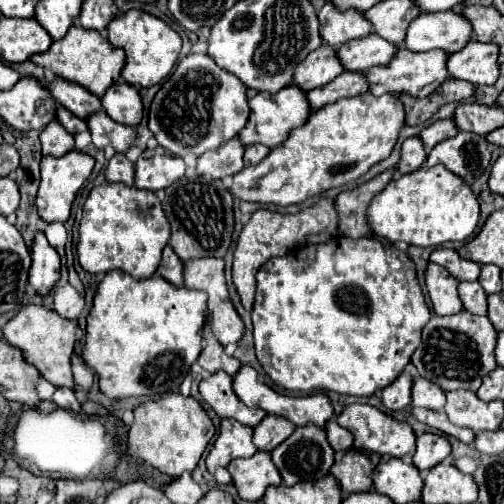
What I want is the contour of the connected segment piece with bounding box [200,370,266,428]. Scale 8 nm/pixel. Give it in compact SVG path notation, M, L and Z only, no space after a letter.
M222 370L210 374L206 380L200 382L200 394L216 410L220 418L232 418L238 420L240 424L254 428L266 416L264 410L248 408L246 404L240 402L232 388L232 378Z

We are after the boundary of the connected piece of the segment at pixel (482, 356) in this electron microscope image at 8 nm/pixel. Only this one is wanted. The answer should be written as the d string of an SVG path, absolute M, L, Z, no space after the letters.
M462 310L452 316L432 316L422 330L422 344L412 356L412 364L418 374L426 380L440 384L448 390L478 390L482 378L496 368L496 328L488 316L474 316L468 310Z

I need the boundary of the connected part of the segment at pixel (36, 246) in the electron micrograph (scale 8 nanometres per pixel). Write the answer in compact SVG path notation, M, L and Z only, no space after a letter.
M40 232L32 244L32 268L30 268L30 284L36 294L46 296L60 278L60 256L48 244L46 236Z

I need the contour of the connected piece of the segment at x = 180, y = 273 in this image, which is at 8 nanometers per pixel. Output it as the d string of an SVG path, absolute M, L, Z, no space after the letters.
M166 246L162 252L162 262L158 266L158 274L172 282L174 286L184 286L184 264L178 260L176 252Z

